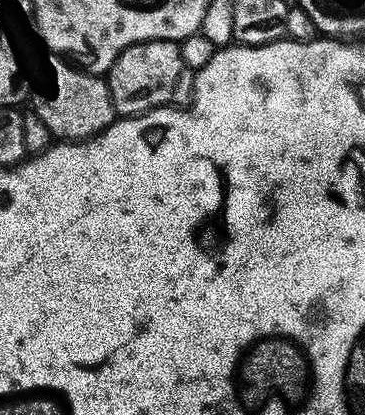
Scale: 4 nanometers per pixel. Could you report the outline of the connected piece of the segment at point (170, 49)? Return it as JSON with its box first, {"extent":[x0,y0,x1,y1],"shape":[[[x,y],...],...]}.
{"extent":[108,42,195,119],"shape":[[[141,42],[116,60],[108,75],[114,112],[119,119],[139,118],[160,108],[189,107],[194,97],[195,71],[190,71],[186,54],[177,42]]]}

